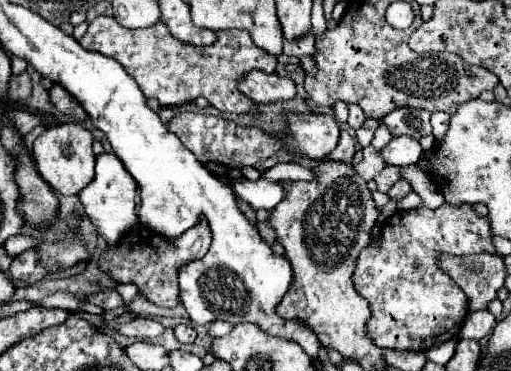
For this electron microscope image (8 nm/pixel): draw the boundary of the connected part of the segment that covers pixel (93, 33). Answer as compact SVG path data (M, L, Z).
M96 16L78 42L86 50L100 52L120 62L122 68L136 80L142 94L146 98L156 98L160 106L180 106L204 96L210 106L220 112L254 114L254 102L238 92L236 80L240 80L246 70L274 72L278 64L276 56L258 48L246 30L222 30L218 32L216 44L192 46L174 38L162 22L140 30L128 30L114 18Z

